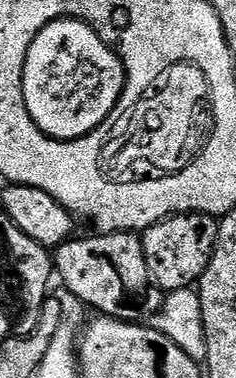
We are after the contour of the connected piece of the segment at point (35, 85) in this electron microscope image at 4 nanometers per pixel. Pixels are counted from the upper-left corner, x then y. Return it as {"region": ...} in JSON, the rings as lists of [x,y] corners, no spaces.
{"region":[[[80,20],[51,26],[34,44],[28,57],[22,90],[26,107],[37,119],[37,126],[49,136],[63,141],[71,141],[87,135],[100,126],[113,110],[123,94],[126,74],[122,58],[107,46],[90,25]]]}

